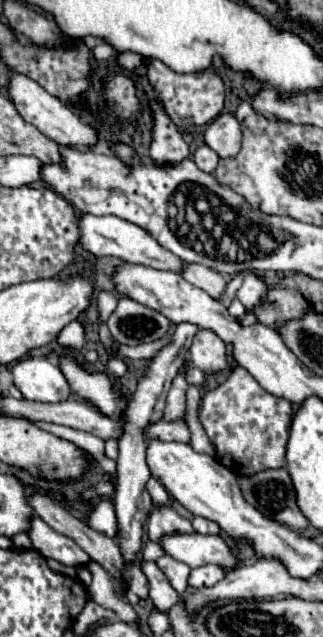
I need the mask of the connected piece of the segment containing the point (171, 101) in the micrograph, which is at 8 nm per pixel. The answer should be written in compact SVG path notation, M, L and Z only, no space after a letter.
M145 58L147 64L147 78L155 94L161 98L165 110L173 118L173 122L187 130L187 126L203 126L209 124L215 116L223 110L223 80L219 74L215 74L215 68L209 66L195 74L177 74L169 66L165 66L157 58Z

